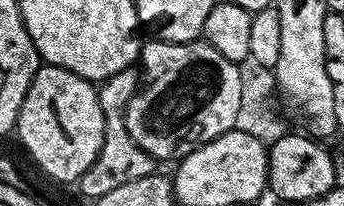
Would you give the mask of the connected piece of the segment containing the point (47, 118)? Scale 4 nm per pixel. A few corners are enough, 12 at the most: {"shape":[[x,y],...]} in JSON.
{"shape":[[39,66],[16,132],[73,184],[104,145],[93,82]]}

